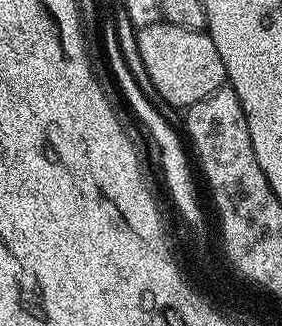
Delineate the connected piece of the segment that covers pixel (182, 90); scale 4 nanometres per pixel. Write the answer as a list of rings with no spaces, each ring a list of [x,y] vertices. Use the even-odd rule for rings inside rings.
[[[158,21],[149,23],[136,33],[137,55],[145,66],[145,75],[149,78],[150,85],[157,90],[158,100],[161,98],[173,107],[187,109],[195,105],[195,101],[203,101],[203,97],[211,97],[211,93],[226,86],[219,49],[215,49],[215,41],[211,41],[205,31],[179,29],[179,25]]]

